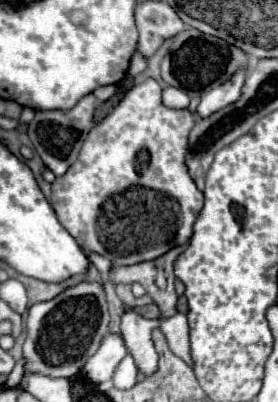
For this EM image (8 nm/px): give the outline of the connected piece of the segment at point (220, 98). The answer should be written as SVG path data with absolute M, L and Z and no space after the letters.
M241 68L239 72L235 72L235 76L231 76L231 80L223 82L219 88L211 90L209 94L205 94L201 98L201 104L197 108L197 114L201 118L207 118L213 112L217 112L217 110L233 104L235 100L239 100L241 90L243 90L243 84L245 84L245 78L247 78L247 72L249 72L247 68Z

